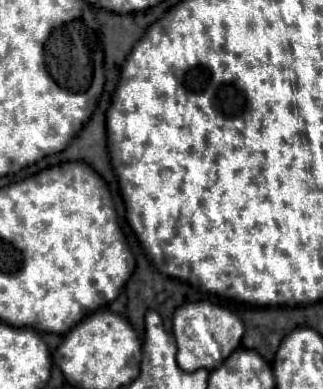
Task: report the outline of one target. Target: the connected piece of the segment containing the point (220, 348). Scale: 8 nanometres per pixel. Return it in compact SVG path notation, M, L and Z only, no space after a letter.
M200 300L176 308L172 318L172 330L178 344L178 366L184 372L192 372L198 368L216 370L240 346L244 324L228 308L212 304L210 300Z

